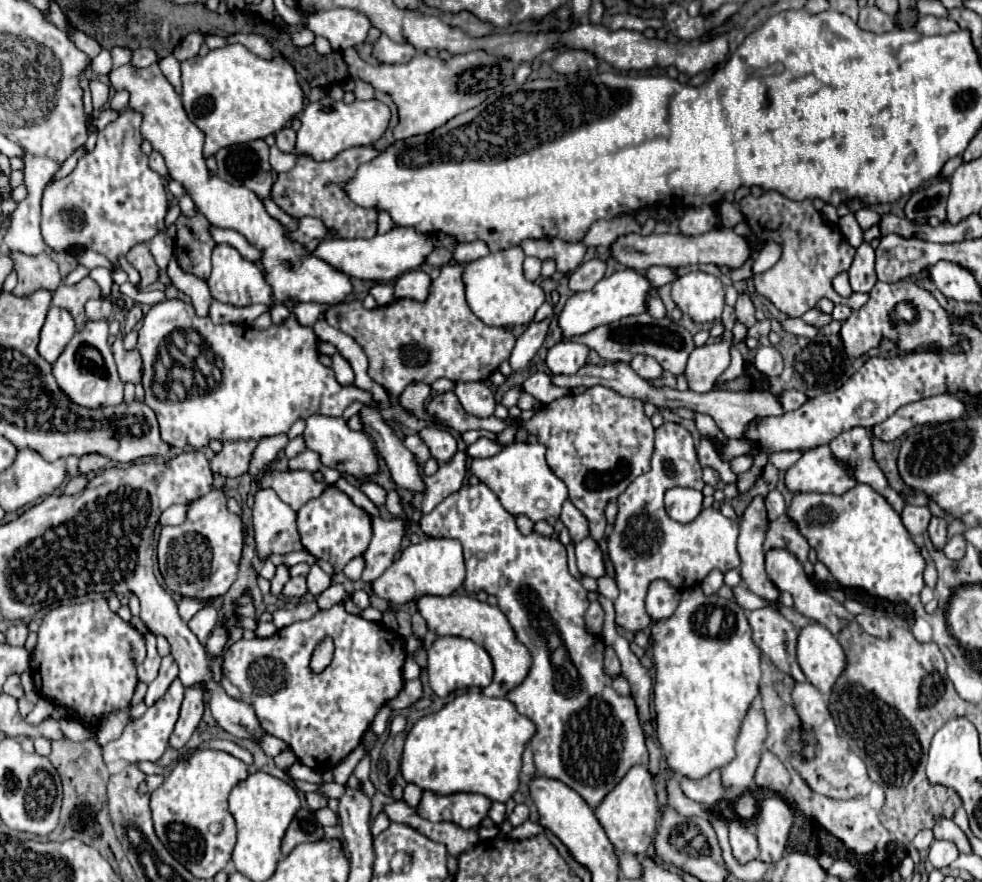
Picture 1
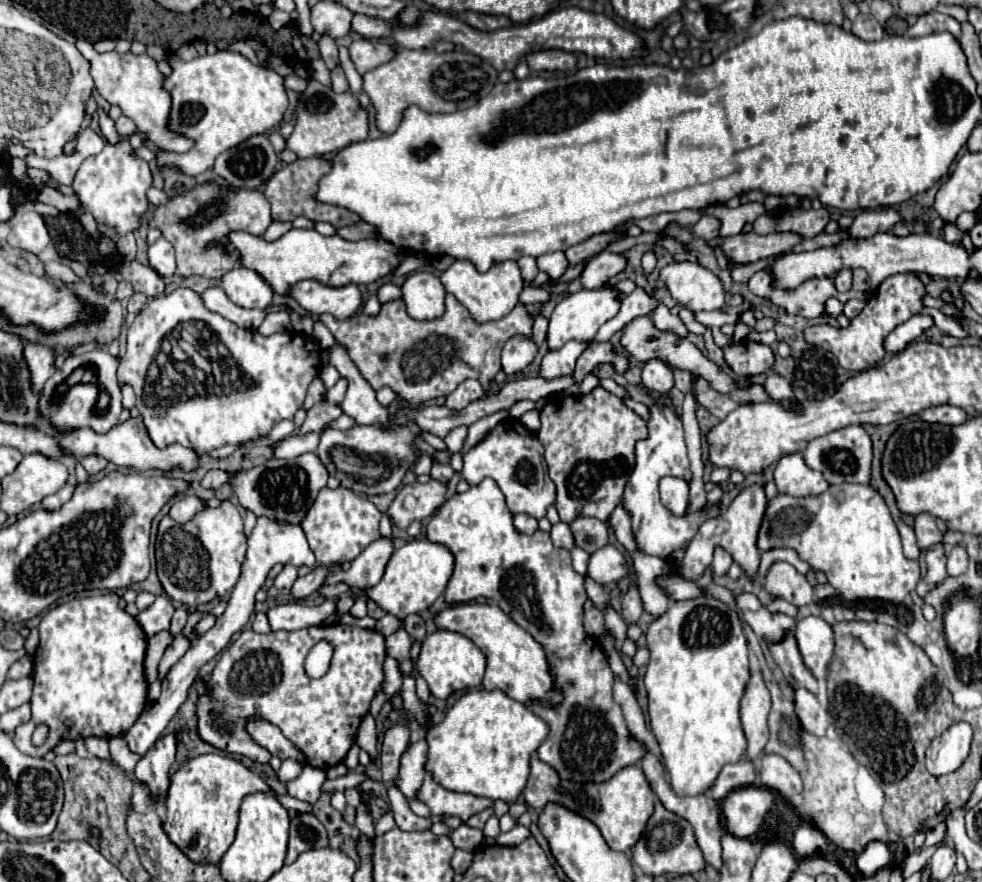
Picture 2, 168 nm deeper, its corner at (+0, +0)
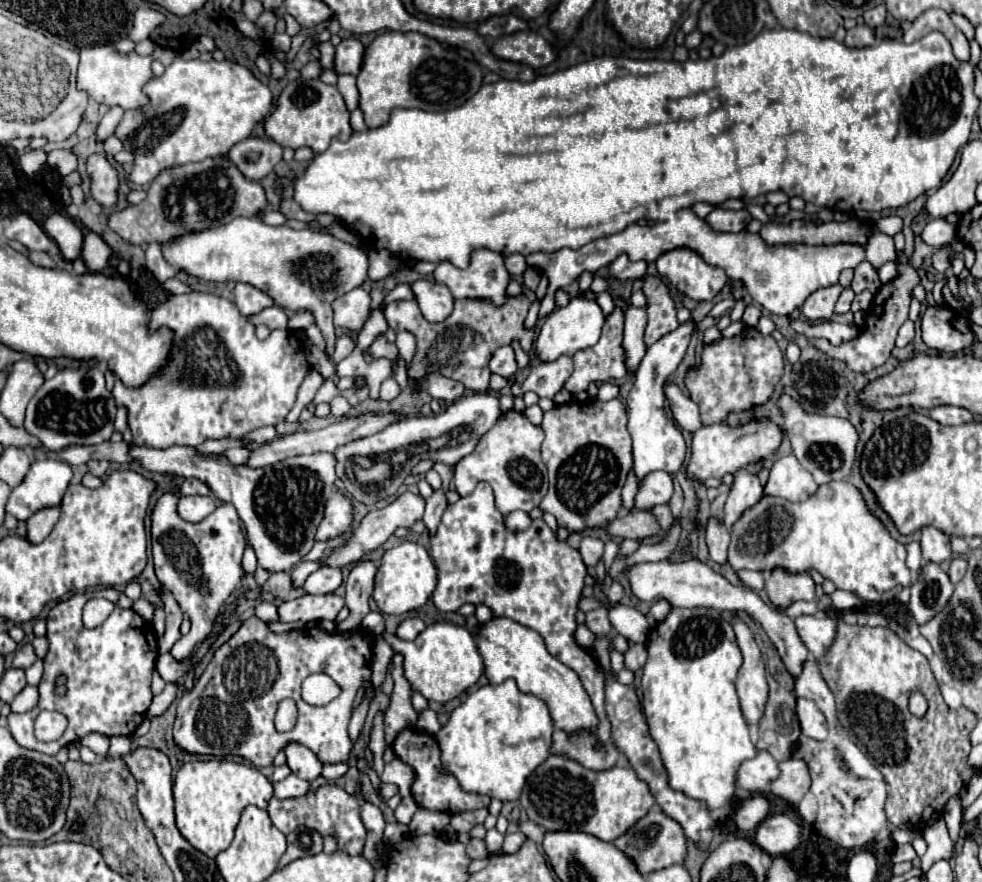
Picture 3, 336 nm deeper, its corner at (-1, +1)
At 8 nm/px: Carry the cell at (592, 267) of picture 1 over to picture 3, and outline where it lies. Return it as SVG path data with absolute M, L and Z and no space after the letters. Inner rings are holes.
M625 253L619 255L615 261L611 261L611 265L607 267L609 275L615 279L641 279L647 271L647 263L645 261L631 261Z

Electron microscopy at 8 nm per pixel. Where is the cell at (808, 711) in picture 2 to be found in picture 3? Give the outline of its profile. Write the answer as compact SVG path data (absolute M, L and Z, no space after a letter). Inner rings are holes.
M799 697L797 699L797 717L799 717L799 723L801 723L801 729L807 737L811 739L827 739L827 721L821 713L821 709L811 701L811 699L803 699Z

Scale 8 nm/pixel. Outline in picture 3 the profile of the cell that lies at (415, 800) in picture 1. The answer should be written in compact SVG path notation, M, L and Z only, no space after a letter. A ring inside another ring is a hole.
M393 757L389 763L385 763L381 781L397 785L399 795L407 797L407 795L411 795L411 781L415 781L415 769L411 769L411 765L403 765L403 761L399 761L399 757Z

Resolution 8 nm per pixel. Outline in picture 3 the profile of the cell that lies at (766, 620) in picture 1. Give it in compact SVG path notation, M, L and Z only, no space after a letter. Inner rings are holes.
M807 659L803 663L803 671L795 679L795 695L815 701L827 719L835 719L835 699L819 673L817 661Z

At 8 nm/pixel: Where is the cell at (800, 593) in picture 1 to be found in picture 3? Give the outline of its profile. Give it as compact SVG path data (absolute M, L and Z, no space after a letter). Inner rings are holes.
M775 567L765 583L765 591L779 609L791 605L793 601L813 601L815 583L807 573L789 573L783 567Z

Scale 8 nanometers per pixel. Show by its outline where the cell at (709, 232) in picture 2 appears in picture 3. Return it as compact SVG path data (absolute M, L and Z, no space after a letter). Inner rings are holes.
M713 209L705 221L707 225L711 225L711 229L715 231L723 231L723 233L739 233L747 227L747 223L750 223L753 217L750 213L747 213L745 209L741 211L731 211L731 209Z

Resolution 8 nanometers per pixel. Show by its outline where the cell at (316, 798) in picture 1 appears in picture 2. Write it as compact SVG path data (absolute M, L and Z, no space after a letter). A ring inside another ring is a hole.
M304 766L300 776L290 780L286 784L286 788L288 788L290 796L294 796L294 798L298 798L302 802L314 804L320 798L320 790L322 790L324 780L326 780L326 772L322 768Z

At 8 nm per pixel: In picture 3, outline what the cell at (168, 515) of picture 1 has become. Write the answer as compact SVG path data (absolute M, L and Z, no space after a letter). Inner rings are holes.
M193 495L193 497L181 497L177 505L177 513L181 519L189 523L199 523L203 521L209 513L215 511L215 499L213 497L203 497L203 495Z

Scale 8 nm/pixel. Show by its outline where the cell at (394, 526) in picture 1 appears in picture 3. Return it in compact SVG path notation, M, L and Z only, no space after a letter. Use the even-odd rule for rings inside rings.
M361 559L359 563L353 565L345 581L345 587L347 587L345 605L349 607L351 615L349 619L337 625L339 633L351 633L361 627L361 619L369 613L369 597L373 595L375 573L377 573L377 563L371 559Z

